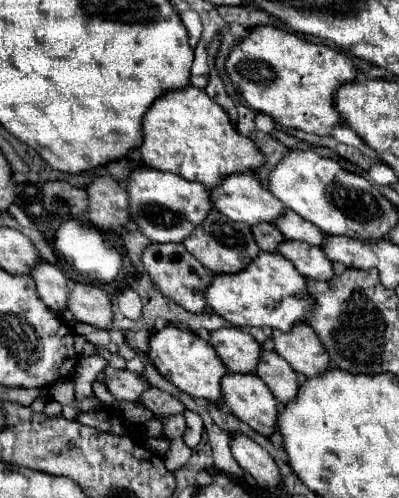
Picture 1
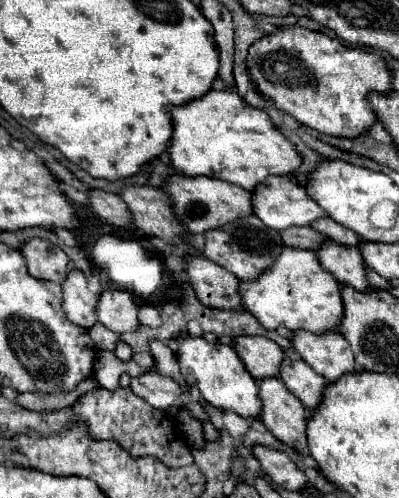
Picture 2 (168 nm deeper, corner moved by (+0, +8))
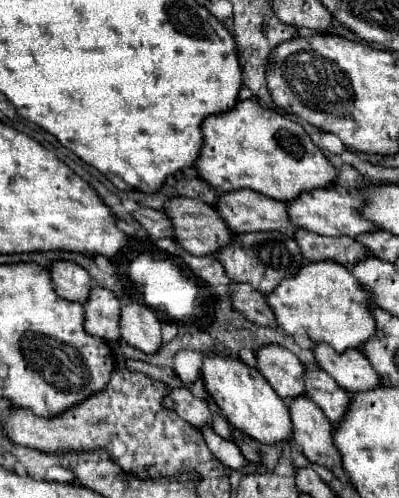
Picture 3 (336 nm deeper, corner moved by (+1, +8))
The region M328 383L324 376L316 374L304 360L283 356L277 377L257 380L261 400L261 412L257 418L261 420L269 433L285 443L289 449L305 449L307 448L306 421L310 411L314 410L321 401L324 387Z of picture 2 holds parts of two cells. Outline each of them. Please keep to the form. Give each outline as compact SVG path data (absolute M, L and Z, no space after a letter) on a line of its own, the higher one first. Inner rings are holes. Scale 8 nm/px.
M283 356L277 377L309 412L318 406L324 387L329 383L304 360L294 360L290 356Z
M278 377L257 380L261 412L257 416L269 433L289 449L307 448L305 436L309 411L285 388Z

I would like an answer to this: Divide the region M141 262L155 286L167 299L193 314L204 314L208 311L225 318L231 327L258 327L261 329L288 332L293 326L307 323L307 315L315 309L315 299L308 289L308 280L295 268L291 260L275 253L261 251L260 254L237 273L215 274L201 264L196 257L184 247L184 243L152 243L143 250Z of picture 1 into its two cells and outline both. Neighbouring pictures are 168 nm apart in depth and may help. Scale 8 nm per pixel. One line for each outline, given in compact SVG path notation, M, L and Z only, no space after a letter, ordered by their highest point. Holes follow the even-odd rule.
M152 243L143 250L141 262L155 286L167 299L193 314L211 311L205 303L205 289L212 283L215 272L211 272L184 247L184 243Z
M261 251L260 254L237 273L215 274L212 283L205 289L205 303L211 312L225 318L231 327L258 327L261 329L288 332L293 326L307 323L307 315L315 309L315 299L308 289L308 280L295 268L291 260L275 253Z

